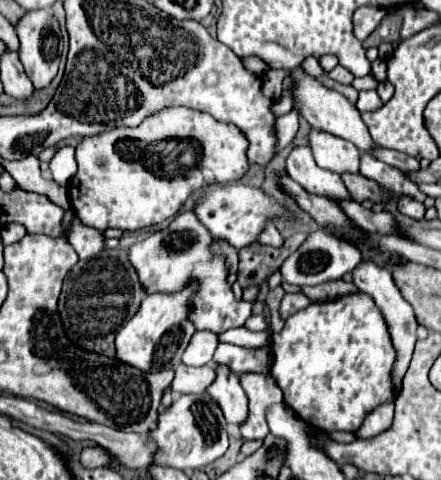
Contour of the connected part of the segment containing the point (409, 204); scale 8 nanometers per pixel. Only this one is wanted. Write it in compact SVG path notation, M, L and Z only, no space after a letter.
M407 196L399 198L399 204L401 204L401 212L409 218L415 218L415 220L421 220L425 216L425 206L423 204L417 204L413 200L407 200Z

